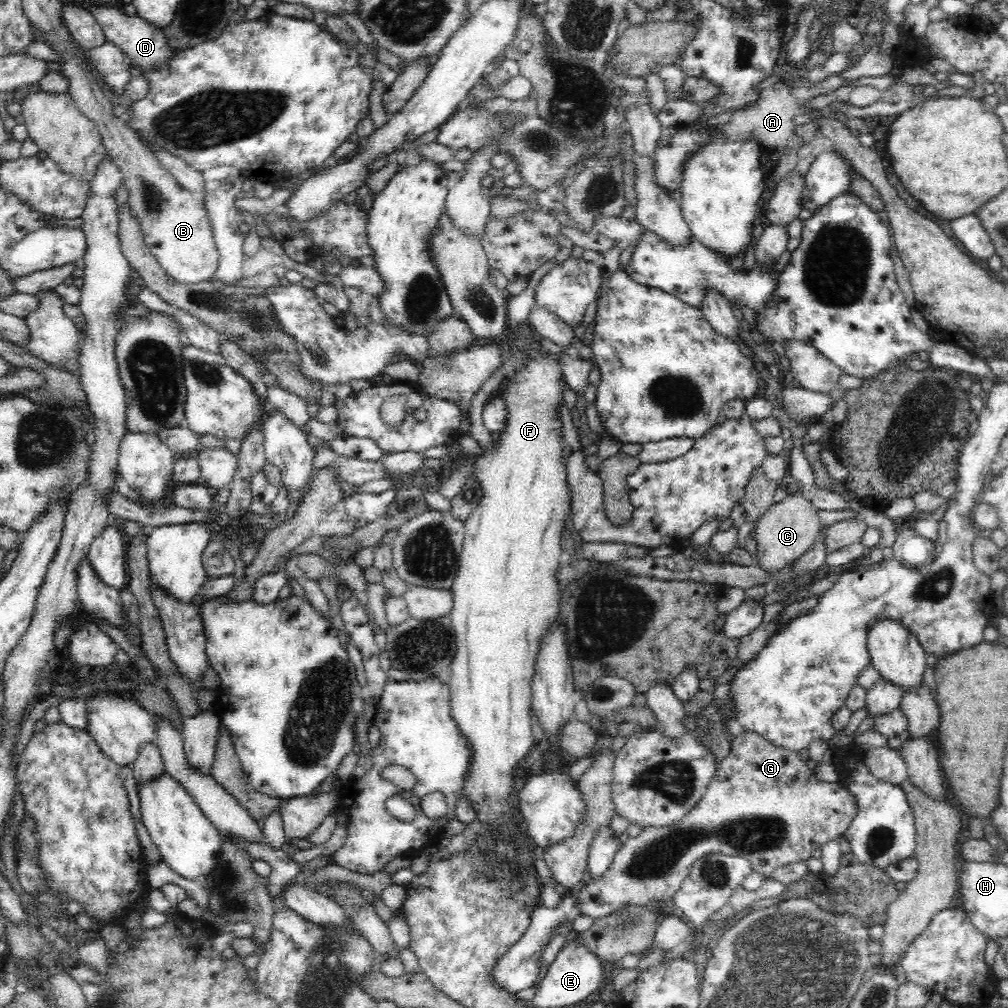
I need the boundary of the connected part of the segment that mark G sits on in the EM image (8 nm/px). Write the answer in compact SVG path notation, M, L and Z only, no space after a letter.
M743 732L737 735L736 740L733 740L731 744L731 751L717 763L716 774L714 774L713 779L710 780L702 800L699 800L698 804L694 805L694 808L691 809L691 812L686 814L684 820L680 821L678 824L667 825L666 828L660 826L659 828L642 829L641 834L628 839L626 843L619 846L618 851L615 853L613 863L610 864L610 867L598 879L592 879L586 884L583 883L577 889L570 892L575 898L578 915L585 914L586 916L590 916L590 918L596 919L602 916L608 916L610 912L617 911L618 908L624 906L642 906L647 905L648 902L658 900L671 901L673 895L681 888L684 880L688 877L692 864L696 862L696 860L702 859L702 856L710 855L711 853L721 853L727 856L744 858L748 860L751 871L758 872L758 874L762 874L762 876L767 878L770 878L772 872L777 868L811 859L814 851L821 849L826 842L838 839L846 834L856 814L855 798L849 791L842 788L842 785L838 782L818 782L818 780L816 780L816 786L812 788L812 786L810 786L812 780L798 780L800 766L804 766L804 762L800 760L799 752L792 752L790 749L782 748L779 745L773 745L770 741L767 741L765 737L758 736L755 732Z

